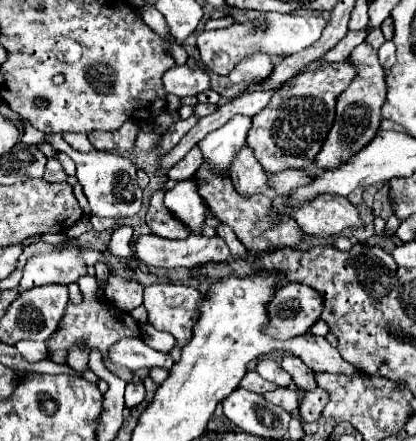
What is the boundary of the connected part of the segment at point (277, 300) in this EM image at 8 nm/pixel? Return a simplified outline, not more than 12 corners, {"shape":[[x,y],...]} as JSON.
{"shape":[[288,282],[268,306],[264,334],[306,334],[320,320],[322,296]]}

